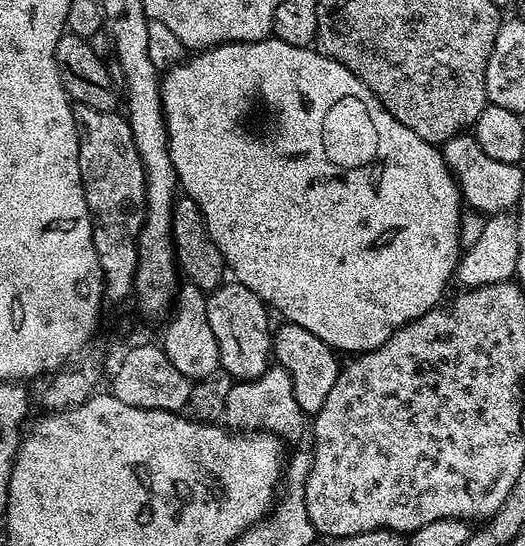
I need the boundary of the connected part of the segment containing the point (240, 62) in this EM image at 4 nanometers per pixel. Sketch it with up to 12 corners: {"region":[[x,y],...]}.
{"region":[[275,37],[163,76],[231,278],[337,352],[443,300],[460,185]]}

